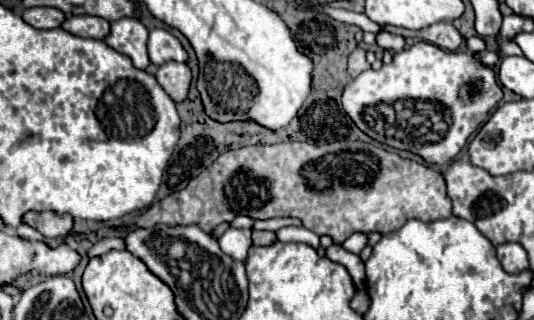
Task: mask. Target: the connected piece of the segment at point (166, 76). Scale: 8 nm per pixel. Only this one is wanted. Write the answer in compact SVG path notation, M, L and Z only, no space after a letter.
M166 62L158 68L156 80L174 102L182 102L188 96L192 74L190 74L190 68L186 64Z

